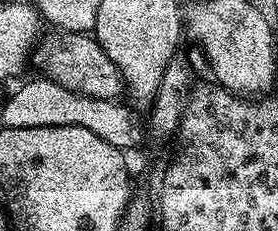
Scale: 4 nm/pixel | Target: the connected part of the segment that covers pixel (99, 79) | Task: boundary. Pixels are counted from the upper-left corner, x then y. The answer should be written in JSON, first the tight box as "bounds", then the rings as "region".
{"bounds":[33,32,124,100],"region":[[[55,32],[52,35],[52,38],[42,39],[33,58],[33,66],[35,62],[36,68],[39,69],[36,71],[42,77],[90,98],[115,100],[120,97],[119,93],[121,95],[124,93],[123,77],[117,64],[113,64],[113,60],[105,56],[101,44],[94,36],[90,33],[69,34],[66,32]]]}

